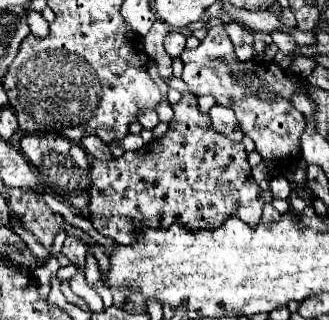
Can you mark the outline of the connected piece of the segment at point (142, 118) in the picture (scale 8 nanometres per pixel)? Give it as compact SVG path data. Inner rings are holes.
M140 109L138 113L138 123L144 127L144 129L154 129L158 125L158 115L154 109Z

